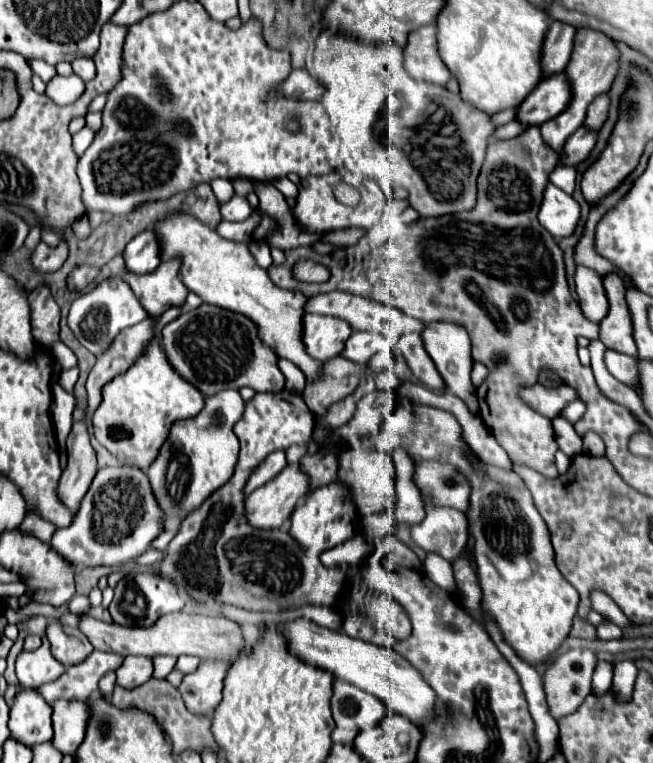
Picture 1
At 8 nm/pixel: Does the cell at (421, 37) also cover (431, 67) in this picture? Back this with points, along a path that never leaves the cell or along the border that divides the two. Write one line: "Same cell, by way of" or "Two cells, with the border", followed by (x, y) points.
Same cell, by way of (428, 51)

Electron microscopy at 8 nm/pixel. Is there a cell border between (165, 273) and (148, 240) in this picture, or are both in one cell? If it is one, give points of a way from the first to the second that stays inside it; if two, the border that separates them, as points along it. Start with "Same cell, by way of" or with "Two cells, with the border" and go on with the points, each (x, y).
Two cells, with the border (127, 269), (136, 274), (149, 274), (154, 272), (160, 265), (160, 262), (163, 261)

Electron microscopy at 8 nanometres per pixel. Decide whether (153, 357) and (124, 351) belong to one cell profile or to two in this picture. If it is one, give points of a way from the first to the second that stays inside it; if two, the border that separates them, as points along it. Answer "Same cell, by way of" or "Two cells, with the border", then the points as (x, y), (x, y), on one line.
Two cells, with the border (91, 418), (102, 401), (104, 386), (109, 381), (115, 380), (116, 376), (127, 372), (145, 352), (148, 344), (155, 338), (157, 317)

